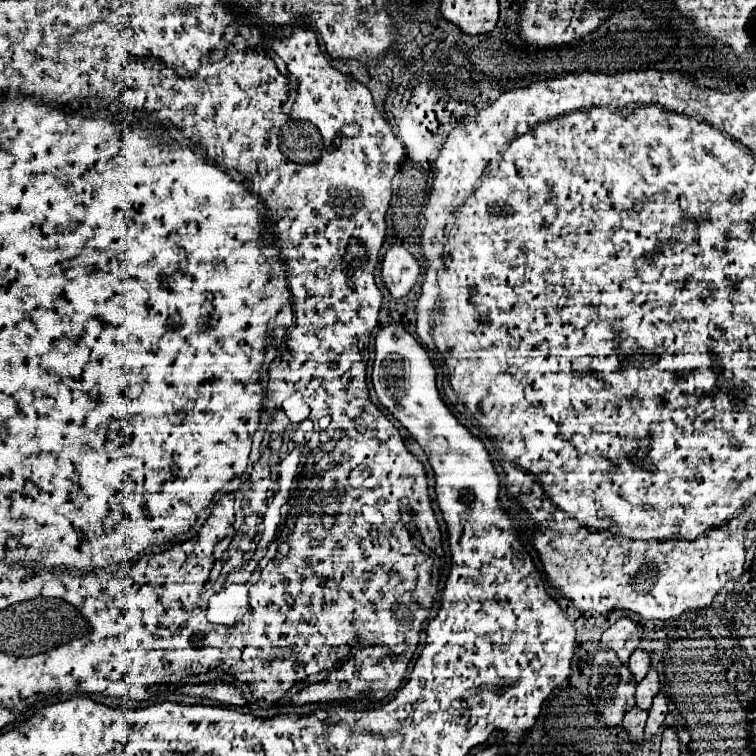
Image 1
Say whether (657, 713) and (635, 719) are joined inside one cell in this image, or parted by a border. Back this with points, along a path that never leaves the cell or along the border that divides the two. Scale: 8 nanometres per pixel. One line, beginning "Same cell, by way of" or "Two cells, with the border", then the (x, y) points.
Two cells, with the border (645, 739), (644, 730), (646, 720), (648, 719), (648, 713)

